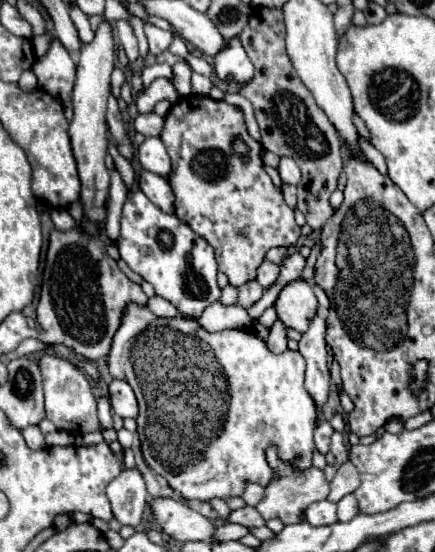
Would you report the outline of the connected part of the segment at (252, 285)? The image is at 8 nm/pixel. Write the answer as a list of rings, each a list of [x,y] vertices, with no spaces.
[[[252,280],[252,282],[246,282],[244,286],[240,286],[238,292],[240,292],[240,296],[238,296],[238,304],[240,304],[242,308],[248,310],[254,302],[258,302],[258,300],[262,298],[264,288],[260,288],[260,284],[256,284],[256,280]]]

